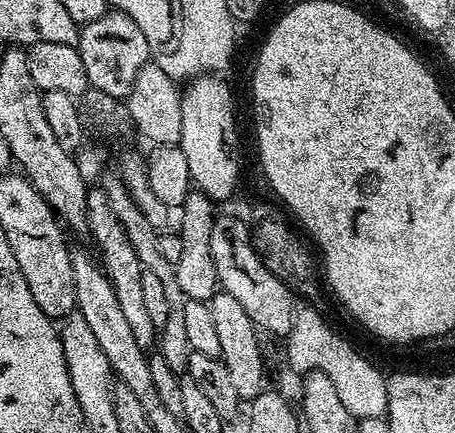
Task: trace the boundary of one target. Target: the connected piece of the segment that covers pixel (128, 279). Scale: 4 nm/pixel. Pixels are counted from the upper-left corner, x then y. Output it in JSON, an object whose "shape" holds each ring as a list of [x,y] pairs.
{"shape":[[[100,188],[90,189],[87,196],[87,212],[89,213],[89,234],[101,253],[99,264],[109,278],[111,288],[115,288],[115,296],[119,299],[119,308],[131,328],[135,340],[140,346],[149,348],[159,338],[159,328],[151,324],[151,316],[147,312],[147,299],[143,297],[143,287],[139,283],[143,280],[143,269],[139,256],[135,256],[135,248],[131,248],[131,240],[127,240],[127,232],[123,232],[123,224],[111,212],[111,204],[107,200],[104,190]]]}

